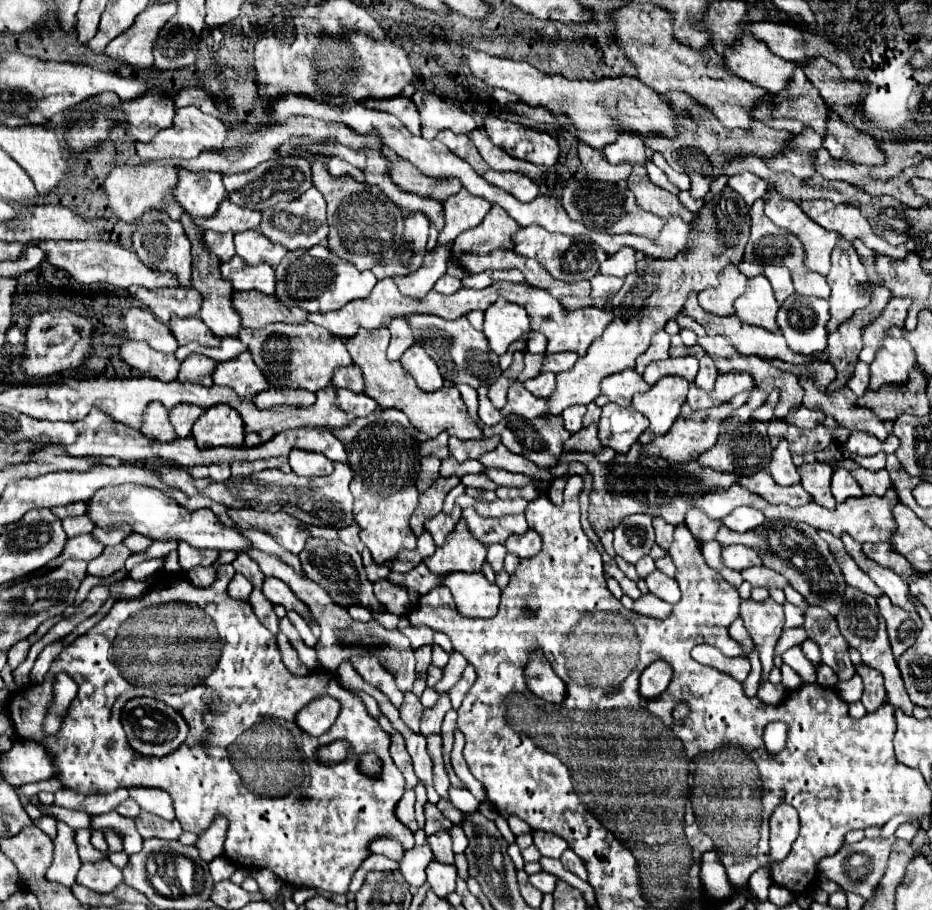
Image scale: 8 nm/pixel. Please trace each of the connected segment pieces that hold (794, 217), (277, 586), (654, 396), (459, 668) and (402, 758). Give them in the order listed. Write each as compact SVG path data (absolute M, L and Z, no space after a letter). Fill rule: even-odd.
M774 193L766 201L766 215L776 225L786 227L786 231L794 233L802 241L804 265L810 271L828 275L830 253L838 245L838 239L842 239L838 233L822 229L818 223L808 219L808 215L804 215L804 211L798 207L796 201L784 199L778 193Z
M268 577L268 579L264 581L262 591L264 591L264 595L266 595L274 605L282 605L282 607L292 609L292 611L296 611L298 615L302 615L304 621L312 627L314 635L318 637L318 623L314 621L310 609L292 593L292 589L290 589L288 585L284 585L284 581L280 581L280 579L276 579L276 577Z
M662 377L650 391L634 395L632 407L648 417L650 427L640 437L642 445L652 443L654 437L666 435L680 413L680 407L686 403L690 383L680 377Z
M452 651L448 665L442 669L444 675L442 675L442 679L434 685L434 691L440 694L450 691L450 689L458 683L458 679L460 679L460 675L462 675L462 671L464 671L466 665L468 665L468 661L466 661L458 651Z
M380 715L378 723L380 723L380 725L382 725L382 729L392 737L390 755L392 755L392 759L394 759L396 767L402 771L402 775L404 775L404 779L406 779L406 789L414 789L414 787L416 787L416 783L418 783L418 777L414 775L412 759L410 759L410 755L408 755L408 751L406 751L406 745L404 745L402 735L400 735L392 725L390 725L390 721L388 721L384 715Z

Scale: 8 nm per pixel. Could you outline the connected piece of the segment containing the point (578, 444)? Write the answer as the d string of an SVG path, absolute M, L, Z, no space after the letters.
M588 425L588 427L584 427L584 429L580 429L576 435L572 435L568 441L566 441L566 445L564 445L568 451L570 449L576 449L576 451L588 451L588 453L592 453L592 455L596 455L600 461L612 461L614 459L614 455L616 453L612 453L610 451L610 459L608 457L604 457L606 453L608 453L608 449L600 443L600 439L598 439L598 425Z

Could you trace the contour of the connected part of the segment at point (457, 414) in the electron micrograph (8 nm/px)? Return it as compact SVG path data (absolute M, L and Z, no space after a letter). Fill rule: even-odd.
M380 327L376 331L360 331L356 337L346 341L346 347L352 355L352 361L356 365L360 365L362 373L364 373L364 393L372 399L376 399L380 409L400 409L408 415L410 423L426 433L428 437L438 437L442 431L448 431L454 437L460 439L480 439L482 431L480 427L472 421L472 417L466 411L466 405L460 397L460 391L450 385L450 387L442 387L434 393L426 393L422 389L418 389L418 385L412 381L410 375L404 375L404 369L398 361L388 361L386 359L386 347L390 341L390 331Z

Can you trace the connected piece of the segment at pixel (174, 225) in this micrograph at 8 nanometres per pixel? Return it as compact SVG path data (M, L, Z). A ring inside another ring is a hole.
M148 211L138 219L136 231L132 235L132 243L134 243L134 251L144 263L150 263L158 271L174 271L178 275L180 285L190 287L190 249L192 247L180 221L170 219L164 211Z

